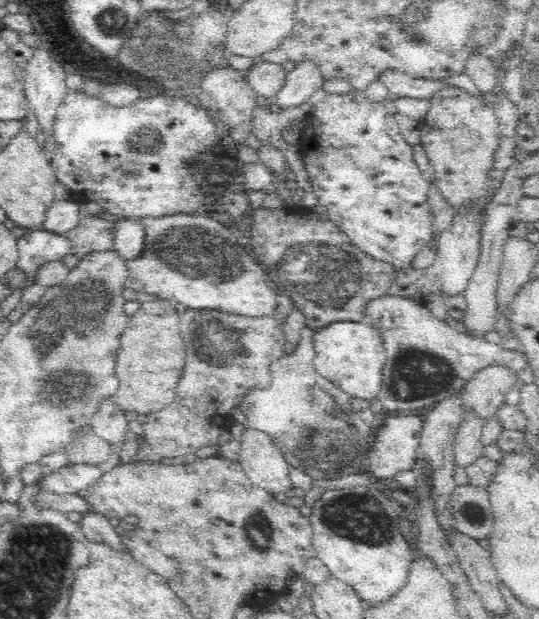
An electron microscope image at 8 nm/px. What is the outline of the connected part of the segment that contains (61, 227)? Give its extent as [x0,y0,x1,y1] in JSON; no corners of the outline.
[38,200,81,235]

